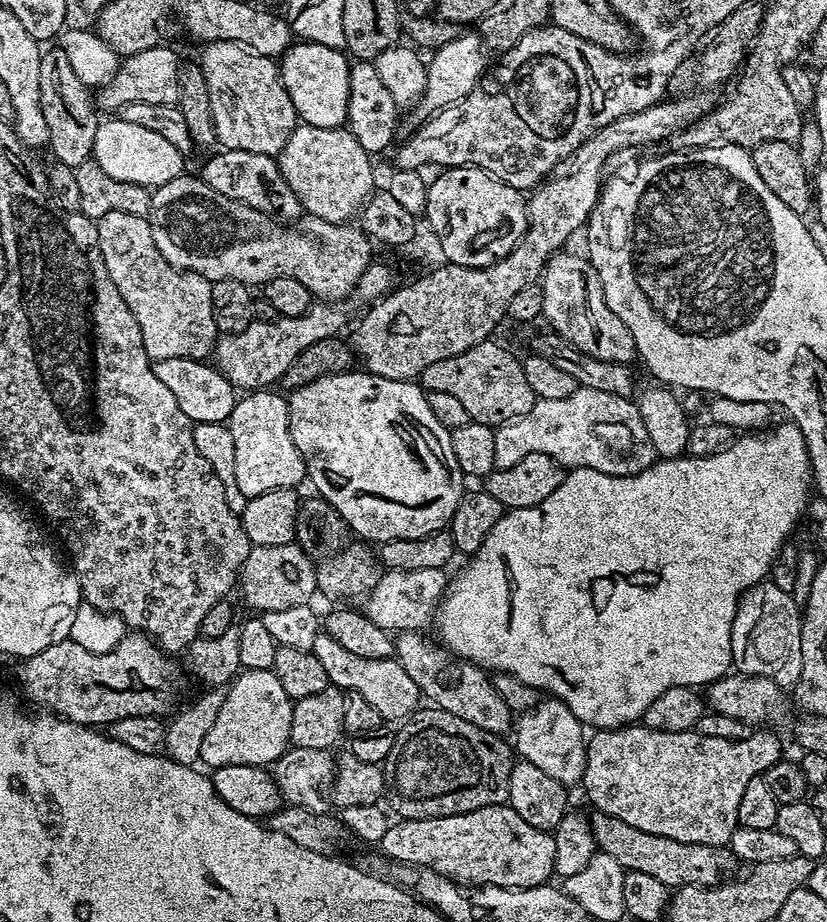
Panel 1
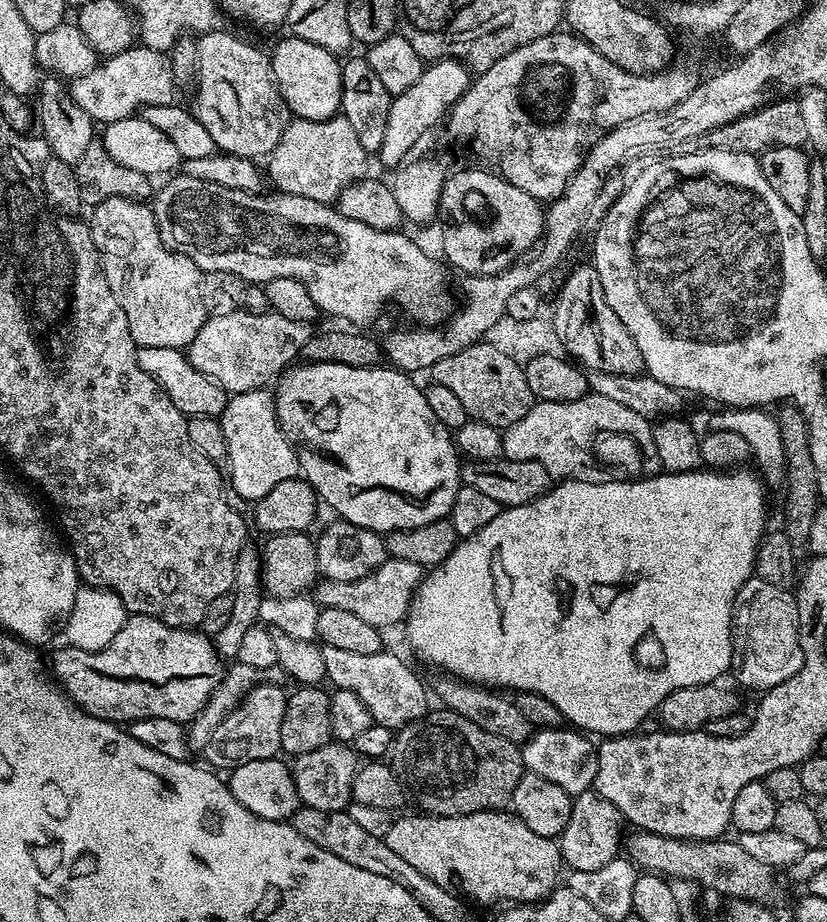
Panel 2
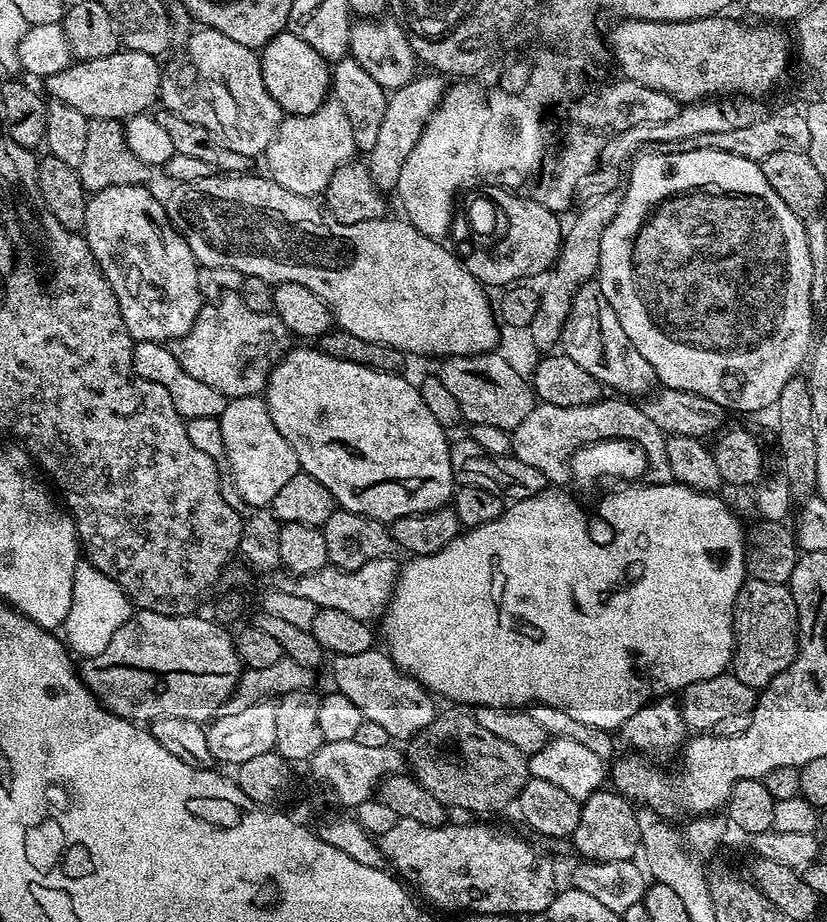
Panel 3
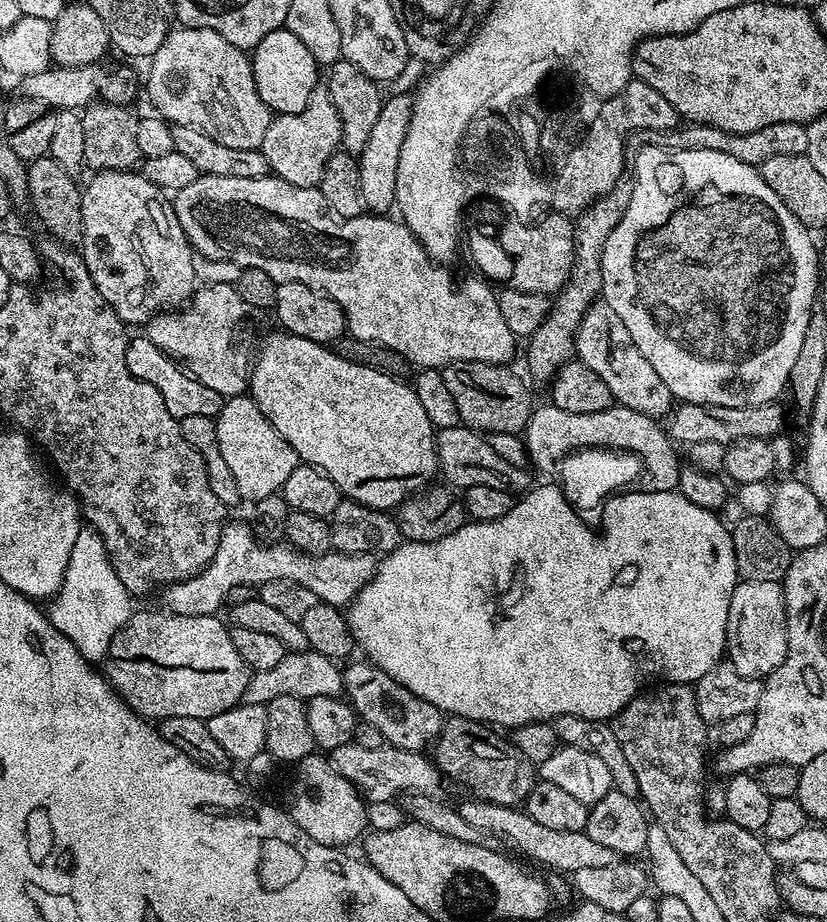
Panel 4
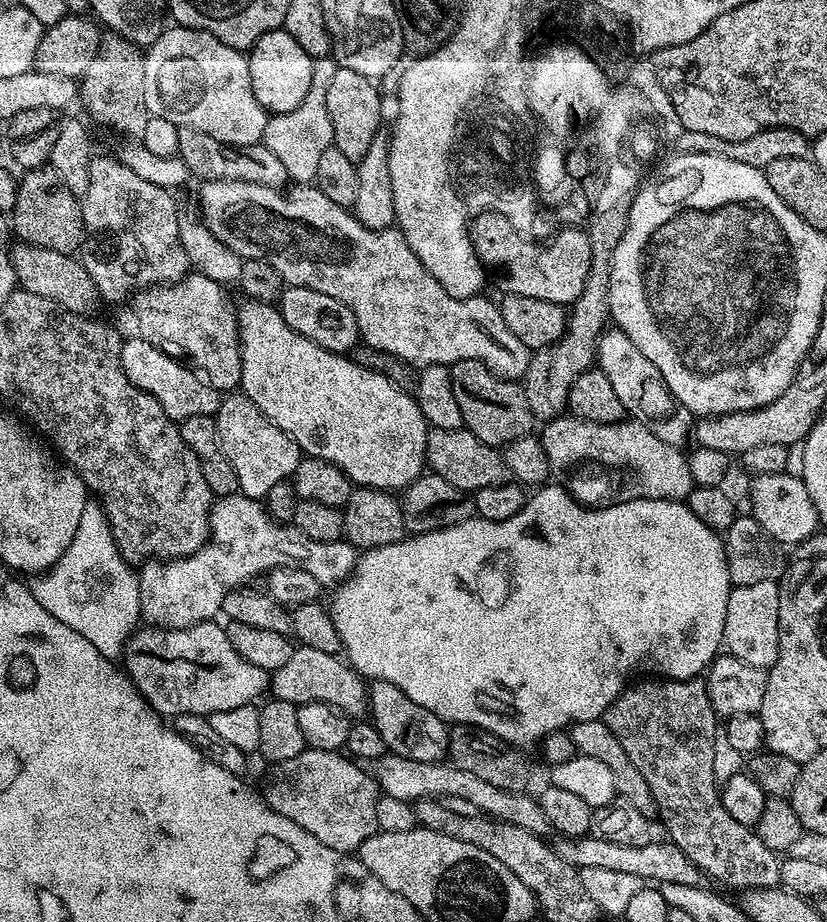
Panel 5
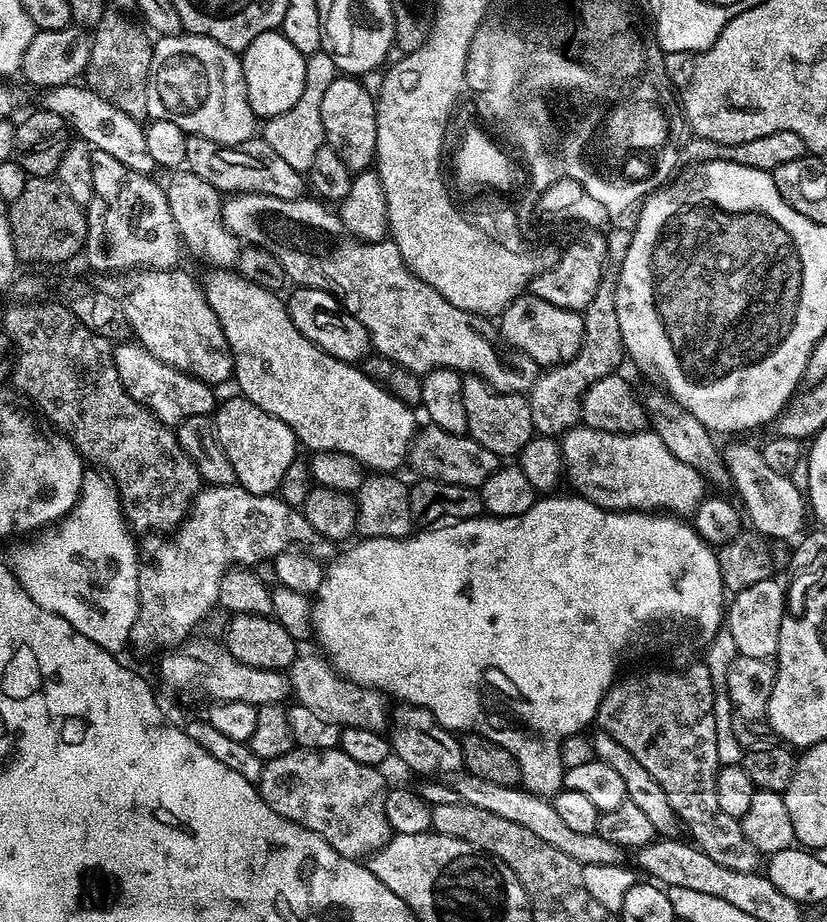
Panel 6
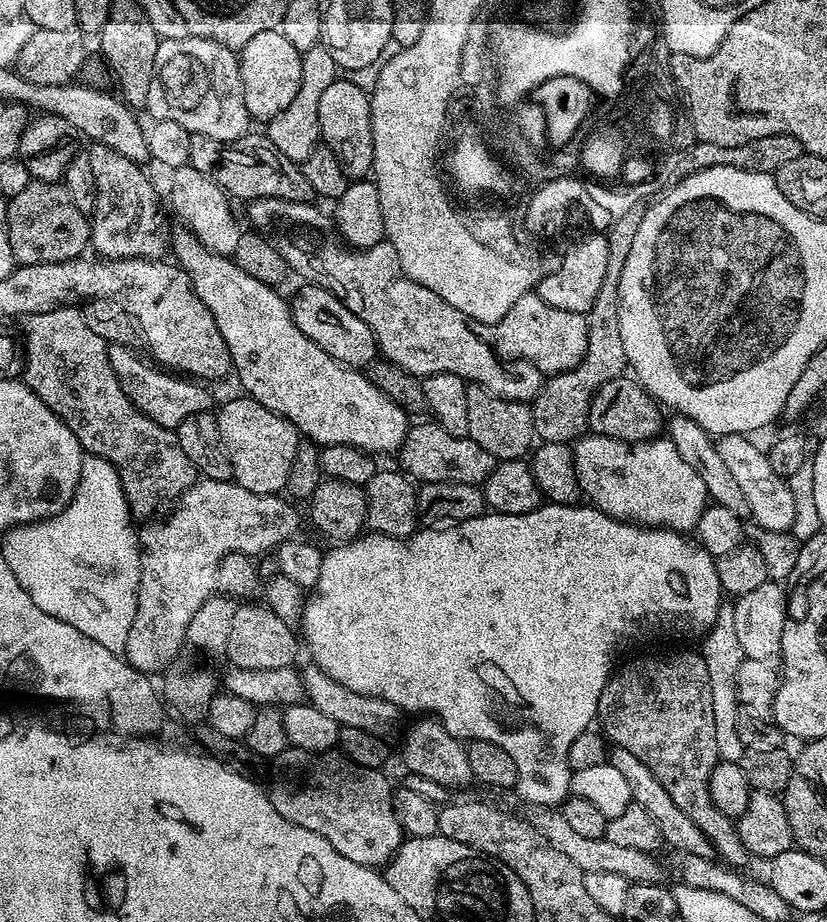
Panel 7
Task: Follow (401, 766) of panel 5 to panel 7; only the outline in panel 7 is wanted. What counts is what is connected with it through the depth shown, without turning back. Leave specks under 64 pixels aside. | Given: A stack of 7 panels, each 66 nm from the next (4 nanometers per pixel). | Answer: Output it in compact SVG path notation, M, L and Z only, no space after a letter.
M529 807L526 812L526 819L538 830L538 834L546 837L574 866L578 866L584 872L594 870L610 870L610 874L622 874L630 882L641 884L651 884L659 881L660 868L652 861L653 857L642 850L630 850L627 846L614 846L614 842L604 838L582 838L582 834L577 834L572 827L566 823L563 811L555 807Z

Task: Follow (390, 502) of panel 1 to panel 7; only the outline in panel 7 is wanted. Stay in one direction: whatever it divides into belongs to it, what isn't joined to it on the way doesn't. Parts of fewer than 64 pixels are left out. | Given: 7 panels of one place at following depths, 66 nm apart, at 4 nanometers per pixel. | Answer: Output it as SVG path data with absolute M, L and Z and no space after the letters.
M179 231L171 233L171 255L176 255L173 256L175 263L179 264L180 269L190 278L192 289L198 294L198 298L202 298L214 322L218 322L218 330L222 338L226 338L226 346L230 350L234 376L240 379L241 386L245 388L241 389L251 399L266 406L266 410L288 420L301 437L317 446L341 444L361 448L369 454L399 453L410 427L409 413L403 412L394 401L386 398L382 390L378 390L368 381L363 371L341 364L333 356L326 354L322 346L310 342L310 338L306 338L306 334L298 330L289 301L283 300L273 285L258 282L258 278L250 278L250 274L246 274L246 270L242 270L242 266L238 266L235 259L206 250L206 246L198 242L194 233Z

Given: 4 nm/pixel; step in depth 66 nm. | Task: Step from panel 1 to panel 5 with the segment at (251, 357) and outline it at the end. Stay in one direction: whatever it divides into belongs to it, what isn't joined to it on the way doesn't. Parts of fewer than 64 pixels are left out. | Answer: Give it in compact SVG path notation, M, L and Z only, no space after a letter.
M192 270L176 284L162 284L135 293L134 301L136 324L140 327L137 329L146 342L199 372L220 393L228 394L240 387L242 358L236 308L224 292L225 285Z

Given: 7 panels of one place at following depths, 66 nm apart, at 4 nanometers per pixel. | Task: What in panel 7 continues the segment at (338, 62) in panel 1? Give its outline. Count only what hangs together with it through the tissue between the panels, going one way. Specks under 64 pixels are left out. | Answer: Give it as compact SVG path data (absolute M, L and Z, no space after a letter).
M278 30L257 34L255 38L250 38L250 42L246 42L244 48L239 49L242 94L246 98L246 110L253 121L273 120L282 114L282 110L286 110L286 106L290 106L290 102L294 102L294 94L298 94L298 86L302 82L301 55Z

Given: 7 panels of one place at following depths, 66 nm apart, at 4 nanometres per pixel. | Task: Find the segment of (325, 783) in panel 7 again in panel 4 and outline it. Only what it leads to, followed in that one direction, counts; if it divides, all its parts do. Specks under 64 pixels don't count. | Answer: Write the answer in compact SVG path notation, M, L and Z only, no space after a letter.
M313 754L302 758L295 765L292 785L288 788L288 816L314 842L322 842L331 848L343 849L344 844L352 844L365 835L368 828L368 804L359 790L355 788L332 764L324 754Z

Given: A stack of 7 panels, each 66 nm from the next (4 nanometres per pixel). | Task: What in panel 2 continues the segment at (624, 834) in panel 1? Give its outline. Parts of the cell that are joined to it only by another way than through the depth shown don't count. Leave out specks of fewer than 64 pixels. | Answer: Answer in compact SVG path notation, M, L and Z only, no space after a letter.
M632 830L623 837L622 848L627 859L644 872L654 872L665 878L683 878L695 882L701 889L721 892L727 898L750 900L765 906L775 905L775 900L784 896L776 885L777 869L758 862L746 854L735 839L717 838L714 840L675 840L662 834Z

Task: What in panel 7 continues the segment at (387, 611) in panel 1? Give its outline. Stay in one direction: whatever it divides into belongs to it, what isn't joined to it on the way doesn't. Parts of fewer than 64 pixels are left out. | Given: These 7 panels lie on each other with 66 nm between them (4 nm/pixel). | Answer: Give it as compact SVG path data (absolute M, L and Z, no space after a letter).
M200 478L182 493L178 503L167 515L153 519L139 529L138 606L134 614L134 626L130 626L130 638L126 638L123 650L127 667L136 668L142 674L160 672L179 654L180 647L185 647L186 630L194 614L198 614L198 608L217 591L216 571L221 556L241 552L249 558L260 558L263 552L271 553L299 533L296 532L300 528L299 514L291 508L292 504L287 499L284 501L280 498L276 494L259 496L232 480Z

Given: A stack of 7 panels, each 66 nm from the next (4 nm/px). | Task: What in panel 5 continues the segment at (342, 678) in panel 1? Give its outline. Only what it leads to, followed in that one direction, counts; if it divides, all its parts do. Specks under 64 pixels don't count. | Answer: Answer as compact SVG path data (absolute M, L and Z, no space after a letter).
M373 680L367 693L371 723L375 724L378 734L382 734L384 747L391 755L405 756L414 762L441 762L448 756L450 728L445 721L418 706L418 702L410 702L410 698L390 682Z

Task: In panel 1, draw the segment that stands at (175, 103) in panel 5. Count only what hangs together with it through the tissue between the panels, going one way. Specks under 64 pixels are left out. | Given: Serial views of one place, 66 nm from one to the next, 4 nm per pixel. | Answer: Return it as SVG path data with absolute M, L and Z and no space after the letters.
M213 40L203 48L204 57L199 57L198 63L203 68L209 91L217 141L224 148L279 157L286 146L286 138L296 129L298 117L290 94L286 94L277 61L225 40Z

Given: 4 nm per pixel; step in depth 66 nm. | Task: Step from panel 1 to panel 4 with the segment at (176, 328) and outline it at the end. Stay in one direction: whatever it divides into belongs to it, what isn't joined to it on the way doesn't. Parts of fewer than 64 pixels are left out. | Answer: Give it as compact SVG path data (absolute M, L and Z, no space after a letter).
M106 170L95 173L91 178L93 180L88 185L85 183L80 193L84 231L82 259L98 294L110 302L118 318L128 326L147 325L153 316L187 305L198 287L192 265L194 249L164 189L154 186L154 182L136 170Z

